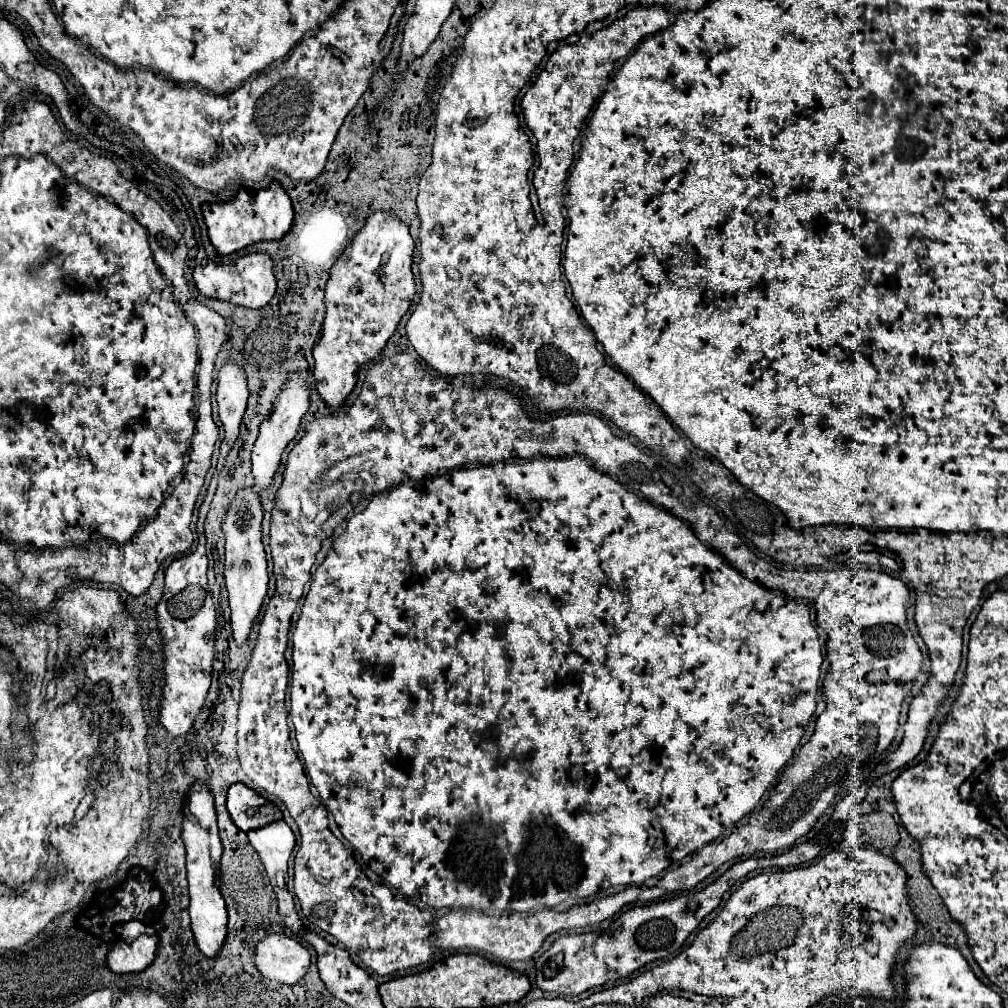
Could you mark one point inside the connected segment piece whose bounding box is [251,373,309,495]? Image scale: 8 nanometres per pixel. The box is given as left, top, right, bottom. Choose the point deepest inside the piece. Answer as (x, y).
(281, 427)

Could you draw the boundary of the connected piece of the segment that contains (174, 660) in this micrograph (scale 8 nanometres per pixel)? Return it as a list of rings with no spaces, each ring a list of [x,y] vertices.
[[[197,551],[175,559],[165,571],[165,593],[157,605],[159,631],[165,639],[165,687],[161,705],[161,725],[173,735],[181,737],[191,731],[203,701],[211,687],[211,673],[215,661],[215,631],[217,611],[207,585],[207,557]]]

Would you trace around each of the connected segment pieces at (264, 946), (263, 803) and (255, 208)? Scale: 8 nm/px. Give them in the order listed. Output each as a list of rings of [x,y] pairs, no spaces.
[[[271,935],[257,945],[255,965],[267,979],[295,985],[309,971],[311,955],[295,939],[285,935]]]
[[[235,783],[229,787],[227,793],[227,809],[233,823],[241,831],[259,829],[271,821],[275,821],[277,807],[261,797],[257,791],[249,789],[243,783]]]
[[[271,183],[269,189],[261,189],[261,191],[241,189],[233,201],[205,203],[201,209],[209,229],[209,239],[221,257],[245,249],[249,245],[255,245],[259,241],[283,239],[293,225],[291,199],[279,183]]]

